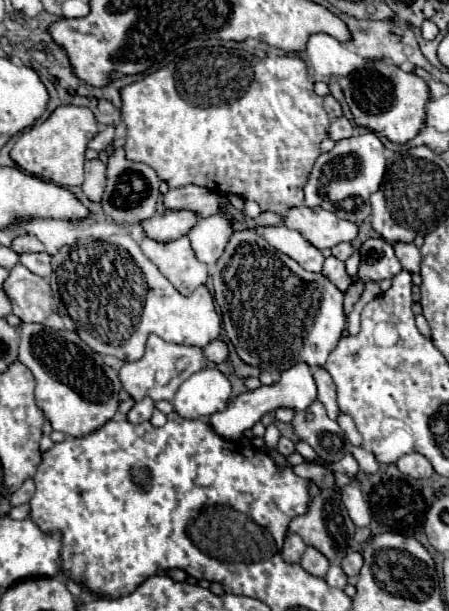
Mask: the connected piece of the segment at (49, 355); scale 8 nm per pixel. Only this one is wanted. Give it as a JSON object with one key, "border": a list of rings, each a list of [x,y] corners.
{"border":[[[23,323],[19,341],[19,361],[31,369],[37,387],[35,399],[51,421],[55,431],[69,437],[83,437],[107,421],[115,419],[119,409],[121,383],[117,371],[103,363],[103,355],[91,351],[73,331],[53,331],[45,325]]]}

